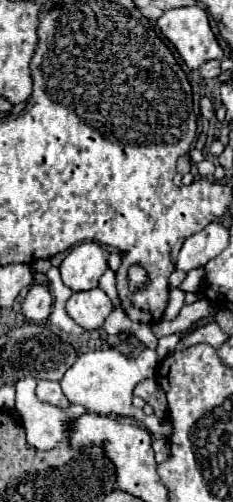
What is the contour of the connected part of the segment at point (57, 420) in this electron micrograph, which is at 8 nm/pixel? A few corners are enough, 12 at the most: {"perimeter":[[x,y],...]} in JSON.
{"perimeter":[[19,379],[17,409],[27,443],[49,451],[65,439],[71,421],[85,413],[41,403],[37,381]]}

